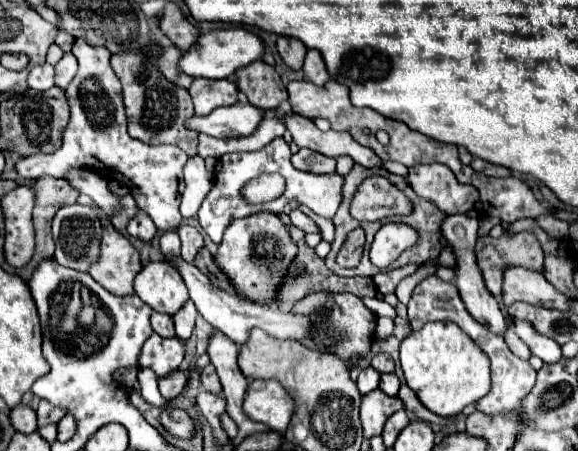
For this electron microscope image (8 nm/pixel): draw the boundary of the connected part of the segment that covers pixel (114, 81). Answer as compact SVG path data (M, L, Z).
M76 39L72 53L78 59L78 73L66 87L66 99L70 103L72 115L64 131L64 143L54 153L22 157L16 163L20 181L38 179L42 175L64 177L68 167L86 167L104 177L106 181L118 181L126 185L134 195L136 205L150 213L154 225L160 231L178 229L182 221L182 171L188 161L188 155L176 145L150 147L128 135L122 103L122 83L110 65L110 51L106 47L94 47L84 39Z

